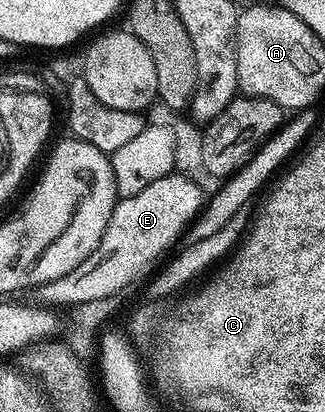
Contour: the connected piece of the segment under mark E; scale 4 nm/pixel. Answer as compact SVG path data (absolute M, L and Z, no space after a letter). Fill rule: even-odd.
M175 171L164 179L156 179L156 183L148 183L140 195L119 199L114 205L108 227L104 227L104 235L96 251L92 251L92 255L88 255L80 267L68 271L68 275L60 275L60 279L52 279L52 283L37 286L37 304L42 307L71 307L89 303L122 293L133 281L140 280L149 271L150 264L173 241L175 243L181 238L186 227L203 208L201 187L192 178L181 177L180 173Z

